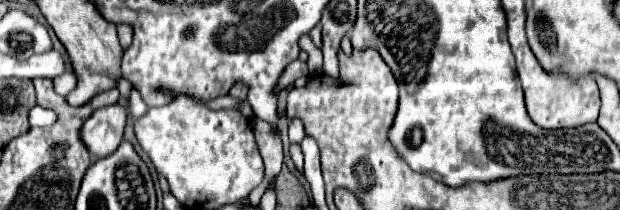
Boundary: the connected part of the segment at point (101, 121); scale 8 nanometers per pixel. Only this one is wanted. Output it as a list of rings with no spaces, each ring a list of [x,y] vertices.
[[[111,104],[99,108],[89,116],[81,128],[81,140],[93,156],[105,158],[113,154],[123,140],[123,130],[127,124],[127,108],[123,104]]]

